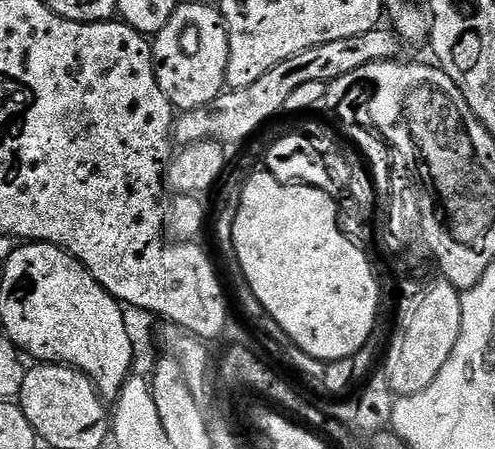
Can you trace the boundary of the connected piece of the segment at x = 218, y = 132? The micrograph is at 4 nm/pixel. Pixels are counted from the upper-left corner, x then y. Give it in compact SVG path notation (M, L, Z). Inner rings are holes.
M377 27L374 31L366 31L366 35L354 35L351 39L337 39L335 43L322 43L318 47L310 47L306 51L298 51L298 55L290 55L274 71L266 71L262 79L250 83L250 87L241 89L228 89L220 93L209 105L203 105L197 109L181 112L177 116L174 126L174 137L181 146L192 145L195 141L244 141L251 133L256 133L272 116L283 110L287 97L298 87L305 83L327 83L337 81L342 75L350 75L350 71L358 71L358 67L366 67L375 61L394 61L401 56L402 42L400 36L388 27Z

